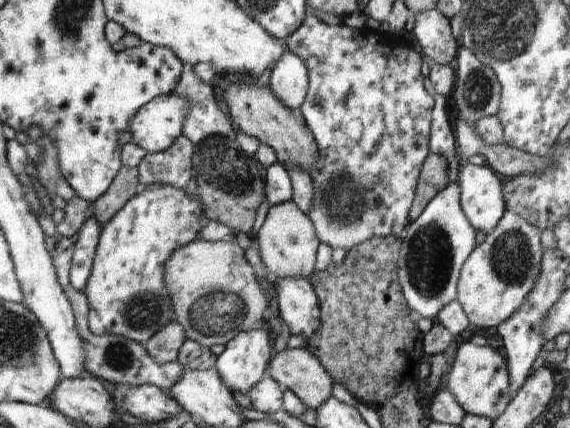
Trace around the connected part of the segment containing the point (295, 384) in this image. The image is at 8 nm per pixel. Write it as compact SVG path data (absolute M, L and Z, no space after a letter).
M305 346L273 353L265 375L294 392L306 408L317 410L332 397L335 381Z

